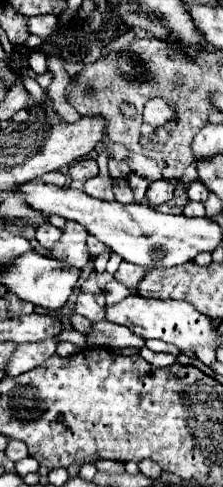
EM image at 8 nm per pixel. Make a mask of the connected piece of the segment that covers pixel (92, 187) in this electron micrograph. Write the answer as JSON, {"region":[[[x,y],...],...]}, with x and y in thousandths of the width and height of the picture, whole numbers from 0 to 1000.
{"region":[[[457,312],[430,326],[444,339],[444,355],[430,363],[395,368],[377,380],[377,392],[430,409],[457,413],[511,413],[507,374],[511,368],[484,359],[484,314]]]}

